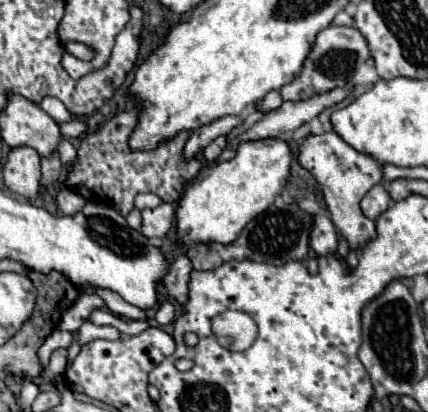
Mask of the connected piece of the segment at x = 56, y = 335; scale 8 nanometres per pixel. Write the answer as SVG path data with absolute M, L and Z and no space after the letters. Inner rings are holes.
M55 329L55 331L45 339L45 343L41 345L41 349L39 349L39 353L37 353L41 365L47 367L51 353L53 353L55 349L59 349L59 347L69 347L69 345L71 345L71 333L63 333L63 331L57 331L57 329Z

